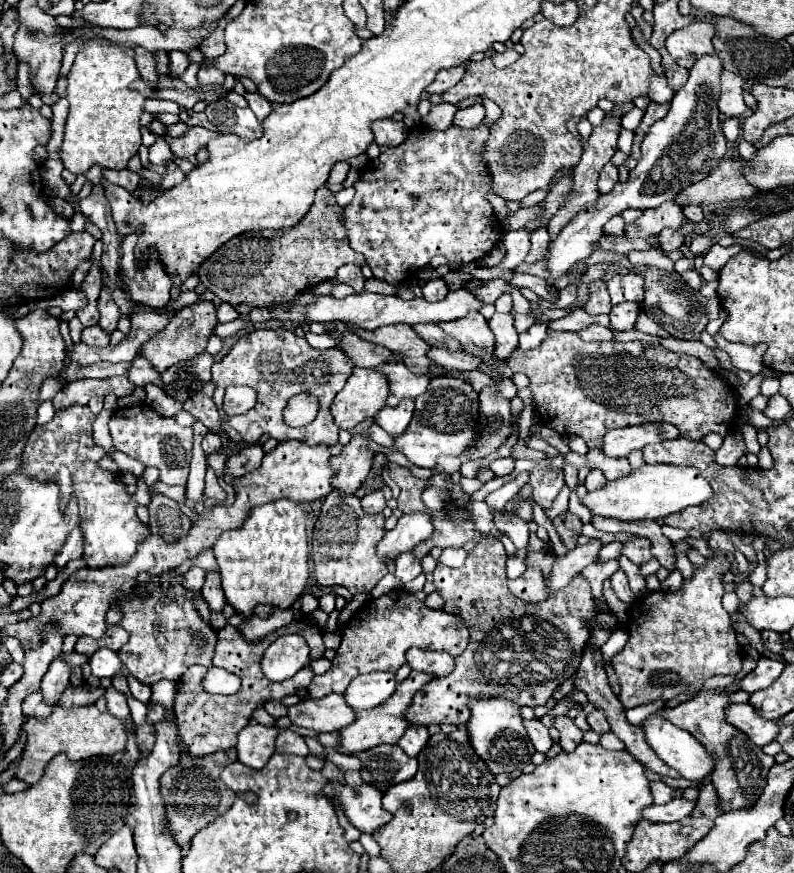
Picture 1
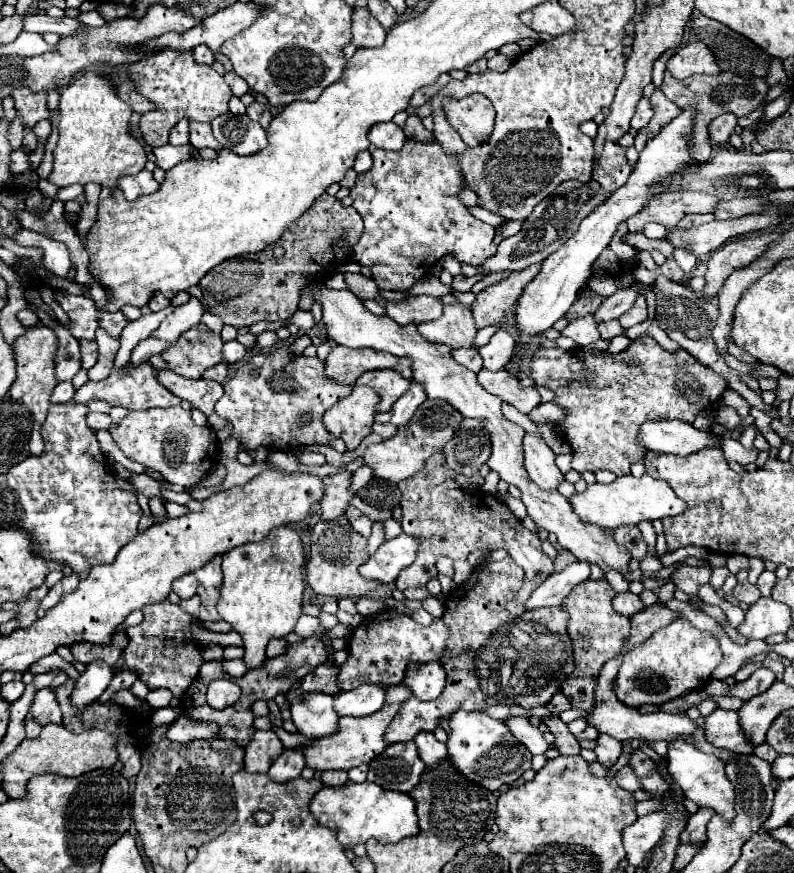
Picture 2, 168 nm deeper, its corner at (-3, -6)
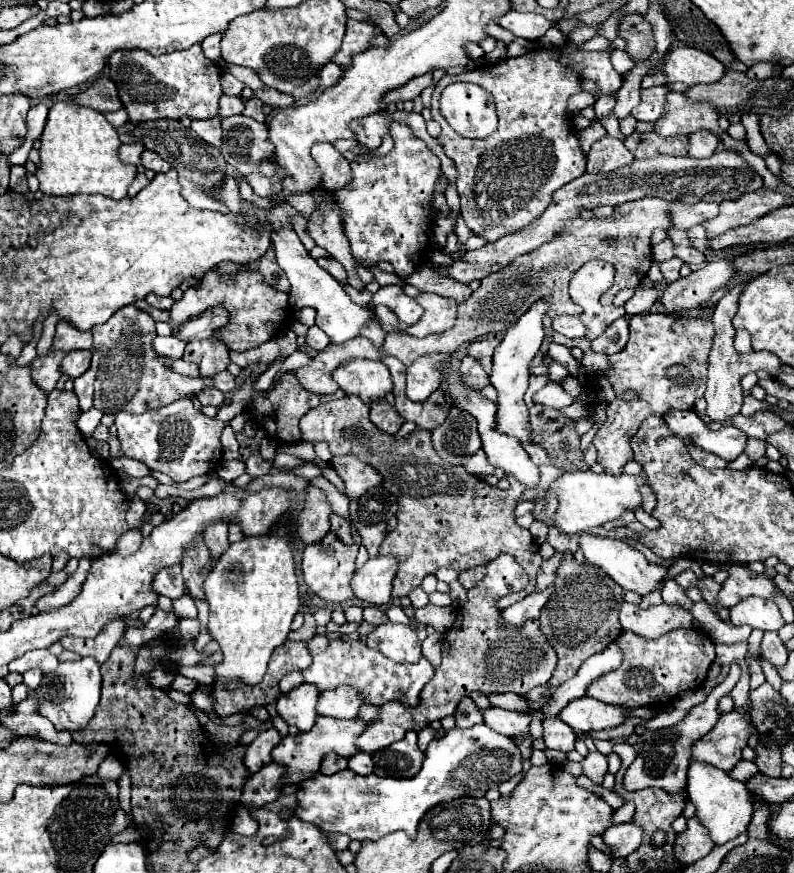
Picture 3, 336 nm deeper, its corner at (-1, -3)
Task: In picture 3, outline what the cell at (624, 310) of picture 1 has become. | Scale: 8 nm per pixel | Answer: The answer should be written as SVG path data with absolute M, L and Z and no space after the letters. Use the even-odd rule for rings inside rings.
M640 288L636 294L626 302L626 314L632 318L636 314L644 314L652 308L652 304L658 300L658 294L654 288Z

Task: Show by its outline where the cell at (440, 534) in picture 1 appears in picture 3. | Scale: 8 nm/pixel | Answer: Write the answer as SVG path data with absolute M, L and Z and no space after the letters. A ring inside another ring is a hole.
M344 396L340 400L332 400L312 408L300 420L302 440L318 442L324 440L330 446L332 456L344 456L348 452L362 454L364 450L372 450L380 456L380 460L370 460L384 476L384 486L400 486L398 494L398 526L386 536L380 546L382 554L398 556L398 574L392 584L392 596L408 596L414 588L422 584L428 574L434 574L440 566L454 568L456 572L476 568L478 564L486 564L494 560L498 554L510 554L518 560L518 564L528 572L530 584L522 592L502 597L497 602L499 610L515 604L534 592L536 572L542 564L542 556L538 552L538 544L526 528L516 524L516 500L522 496L526 486L520 484L512 476L506 476L510 483L508 490L500 490L498 486L490 486L480 478L468 474L464 466L446 464L432 448L432 440L428 432L414 430L404 440L394 440L392 436L378 432L368 418L370 408L358 400L358 396Z

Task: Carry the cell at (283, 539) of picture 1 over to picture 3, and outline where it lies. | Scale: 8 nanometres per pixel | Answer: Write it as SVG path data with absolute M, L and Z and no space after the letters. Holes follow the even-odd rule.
M252 536L234 542L204 580L204 592L210 606L208 630L224 654L216 676L258 684L274 648L286 642L300 606L292 546L280 536Z

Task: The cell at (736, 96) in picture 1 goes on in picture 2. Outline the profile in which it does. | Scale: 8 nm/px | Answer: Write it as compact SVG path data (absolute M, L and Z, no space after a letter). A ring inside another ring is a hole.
M724 113L716 119L712 119L712 123L708 125L708 135L710 135L710 141L714 145L724 145L730 137L730 133L734 131L736 127L736 121L738 117L734 113Z

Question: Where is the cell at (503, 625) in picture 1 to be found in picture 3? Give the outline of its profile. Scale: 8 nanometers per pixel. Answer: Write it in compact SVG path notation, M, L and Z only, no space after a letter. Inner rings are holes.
M500 554L486 566L486 570L486 576L472 590L468 590L468 600L458 608L456 622L444 636L442 662L436 668L434 680L430 680L430 684L426 684L422 690L420 704L408 706L400 700L392 700L382 706L380 716L358 738L362 752L386 748L388 744L402 740L408 730L418 732L432 720L452 716L458 702L472 692L482 692L486 696L514 692L518 696L526 696L526 692L546 684L552 678L558 664L558 654L552 650L546 636L542 636L540 620L530 620L520 628L506 628L502 626L500 610L496 608L498 598L520 592L527 586L526 570L510 554Z

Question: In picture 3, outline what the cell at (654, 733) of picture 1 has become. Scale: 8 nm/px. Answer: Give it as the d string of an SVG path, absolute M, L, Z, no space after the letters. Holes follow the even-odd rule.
M692 760L688 766L688 776L686 776L686 794L688 800L696 806L698 818L706 824L710 830L710 838L714 840L716 846L736 838L740 832L744 832L752 820L752 808L750 808L750 794L746 792L746 784L730 778L728 772L706 764Z

